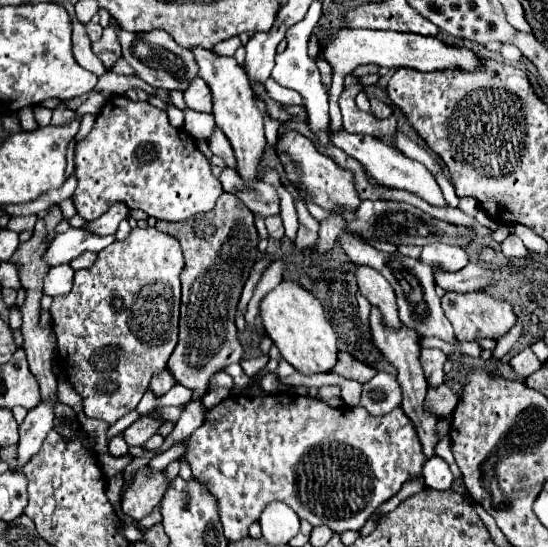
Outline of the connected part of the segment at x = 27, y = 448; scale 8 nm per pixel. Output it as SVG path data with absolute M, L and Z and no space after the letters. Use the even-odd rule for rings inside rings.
M42 401L38 407L28 411L24 423L20 425L18 455L36 455L48 431L54 427L54 403Z

